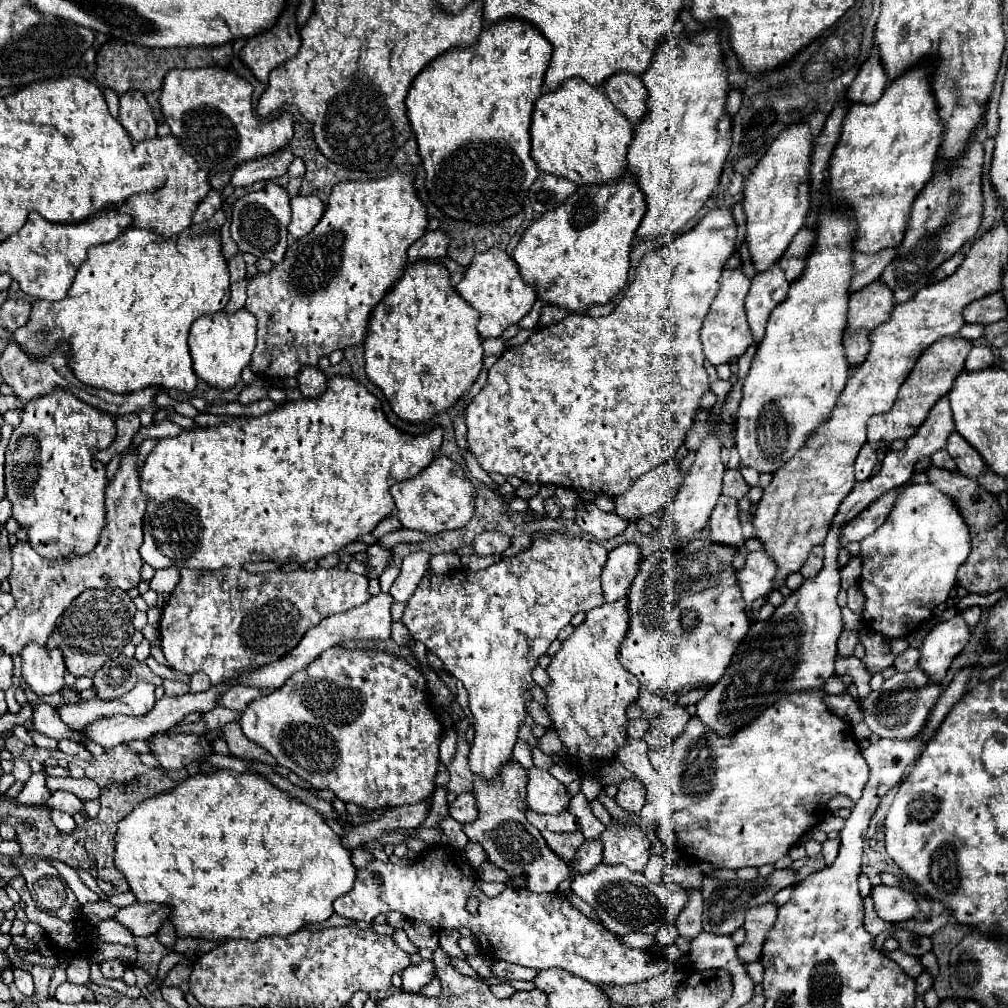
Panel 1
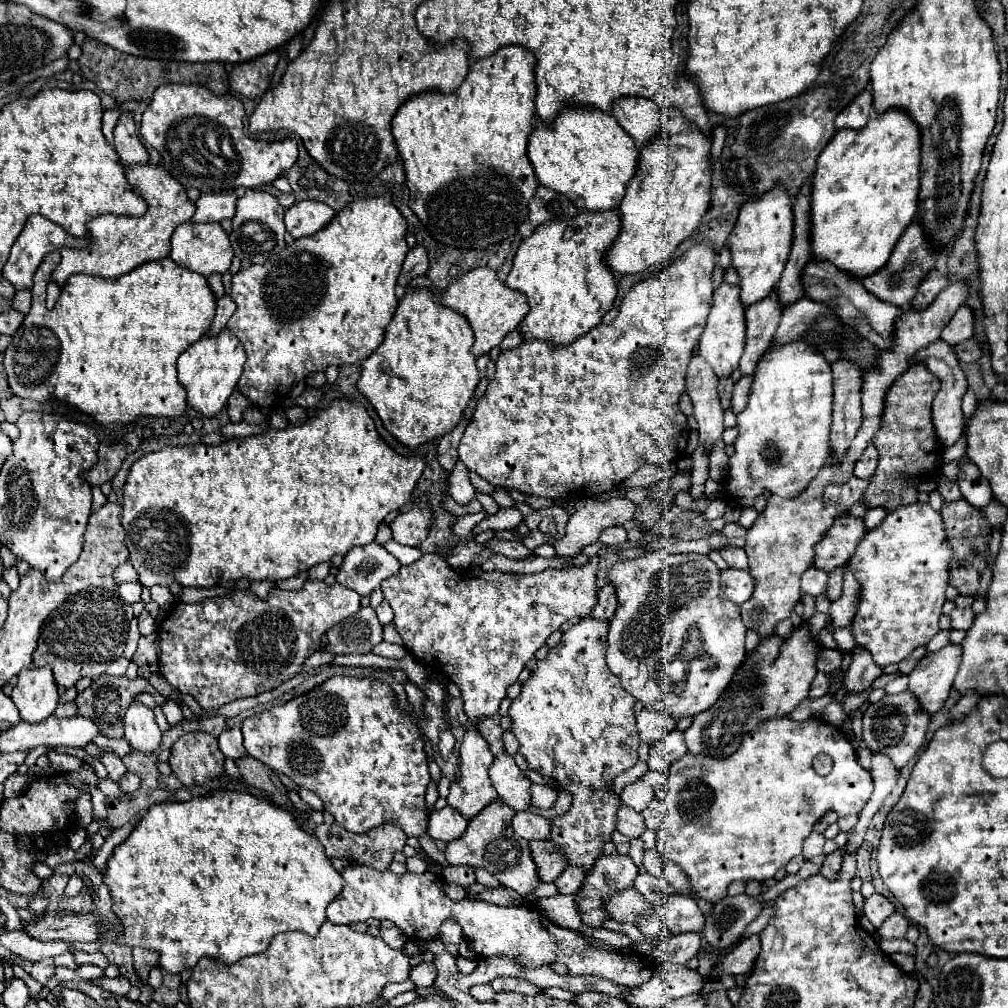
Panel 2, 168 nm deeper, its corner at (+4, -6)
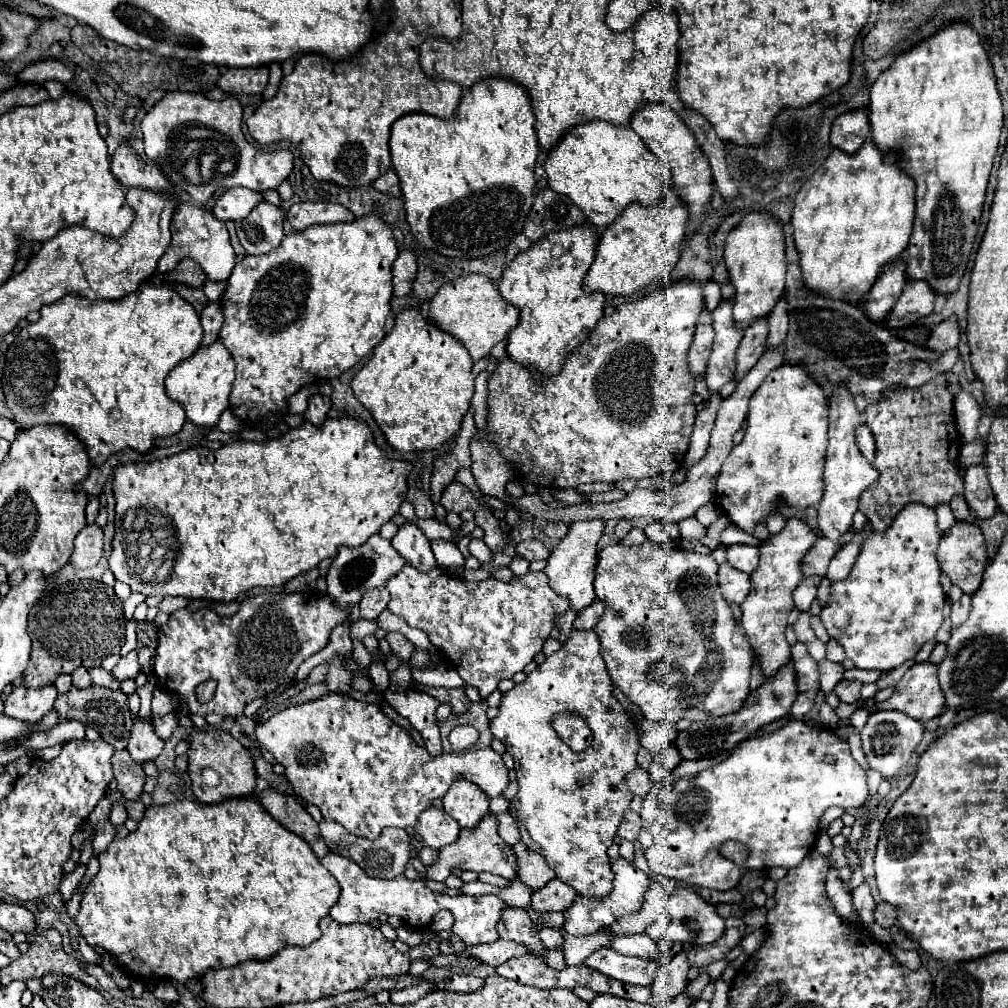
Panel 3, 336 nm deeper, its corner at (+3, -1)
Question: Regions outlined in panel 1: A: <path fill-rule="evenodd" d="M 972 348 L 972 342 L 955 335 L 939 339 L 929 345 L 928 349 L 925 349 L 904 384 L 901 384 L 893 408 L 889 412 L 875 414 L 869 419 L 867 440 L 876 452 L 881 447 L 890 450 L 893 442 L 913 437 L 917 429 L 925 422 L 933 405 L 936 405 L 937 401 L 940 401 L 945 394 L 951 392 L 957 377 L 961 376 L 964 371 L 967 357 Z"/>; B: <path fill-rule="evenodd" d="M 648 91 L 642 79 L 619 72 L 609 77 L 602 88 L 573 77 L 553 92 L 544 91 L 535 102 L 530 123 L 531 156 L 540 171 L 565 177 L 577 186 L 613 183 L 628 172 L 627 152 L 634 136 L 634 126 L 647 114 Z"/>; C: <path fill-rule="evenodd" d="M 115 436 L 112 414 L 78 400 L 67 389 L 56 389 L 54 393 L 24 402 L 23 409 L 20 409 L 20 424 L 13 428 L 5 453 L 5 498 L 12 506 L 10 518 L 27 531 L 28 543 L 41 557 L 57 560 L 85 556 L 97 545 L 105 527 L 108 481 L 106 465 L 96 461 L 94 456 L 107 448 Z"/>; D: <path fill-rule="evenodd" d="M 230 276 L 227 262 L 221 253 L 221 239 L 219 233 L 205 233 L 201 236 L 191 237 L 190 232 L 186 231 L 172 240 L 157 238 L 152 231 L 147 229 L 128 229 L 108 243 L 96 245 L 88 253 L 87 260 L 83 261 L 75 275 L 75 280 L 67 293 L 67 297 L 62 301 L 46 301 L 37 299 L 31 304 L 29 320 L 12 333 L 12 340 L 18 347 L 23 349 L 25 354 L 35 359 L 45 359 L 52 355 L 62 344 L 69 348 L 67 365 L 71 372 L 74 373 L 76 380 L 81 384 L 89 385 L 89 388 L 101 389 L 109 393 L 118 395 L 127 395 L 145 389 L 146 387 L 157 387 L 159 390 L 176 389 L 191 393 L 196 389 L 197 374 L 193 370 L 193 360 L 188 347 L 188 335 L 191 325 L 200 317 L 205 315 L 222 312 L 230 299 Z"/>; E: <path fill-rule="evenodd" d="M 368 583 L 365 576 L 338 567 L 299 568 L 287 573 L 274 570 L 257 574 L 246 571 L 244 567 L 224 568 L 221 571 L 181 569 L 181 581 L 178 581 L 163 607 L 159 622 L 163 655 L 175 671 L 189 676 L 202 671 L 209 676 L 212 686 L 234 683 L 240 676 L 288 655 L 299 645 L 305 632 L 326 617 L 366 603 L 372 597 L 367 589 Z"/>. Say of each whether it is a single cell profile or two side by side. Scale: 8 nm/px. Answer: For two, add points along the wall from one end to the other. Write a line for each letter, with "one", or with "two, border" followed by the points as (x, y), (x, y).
A: one
B: two, border (602, 88), (610, 102), (633, 126)
C: one
D: one
E: one

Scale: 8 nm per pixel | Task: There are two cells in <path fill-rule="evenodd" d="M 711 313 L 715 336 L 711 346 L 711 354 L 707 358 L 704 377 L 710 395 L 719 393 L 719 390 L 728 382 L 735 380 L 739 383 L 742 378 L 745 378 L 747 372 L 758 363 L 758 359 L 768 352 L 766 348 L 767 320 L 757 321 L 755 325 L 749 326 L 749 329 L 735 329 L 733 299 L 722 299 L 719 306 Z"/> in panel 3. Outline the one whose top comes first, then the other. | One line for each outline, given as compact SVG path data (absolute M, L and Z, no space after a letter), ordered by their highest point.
M722 299L711 313L715 336L704 377L710 395L734 380L736 349L744 335L744 330L735 329L733 299Z
M767 320L757 321L755 325L749 326L749 329L744 330L744 335L739 342L735 355L734 380L737 383L742 378L745 378L747 372L758 363L758 359L765 352L768 352L766 348L767 331Z

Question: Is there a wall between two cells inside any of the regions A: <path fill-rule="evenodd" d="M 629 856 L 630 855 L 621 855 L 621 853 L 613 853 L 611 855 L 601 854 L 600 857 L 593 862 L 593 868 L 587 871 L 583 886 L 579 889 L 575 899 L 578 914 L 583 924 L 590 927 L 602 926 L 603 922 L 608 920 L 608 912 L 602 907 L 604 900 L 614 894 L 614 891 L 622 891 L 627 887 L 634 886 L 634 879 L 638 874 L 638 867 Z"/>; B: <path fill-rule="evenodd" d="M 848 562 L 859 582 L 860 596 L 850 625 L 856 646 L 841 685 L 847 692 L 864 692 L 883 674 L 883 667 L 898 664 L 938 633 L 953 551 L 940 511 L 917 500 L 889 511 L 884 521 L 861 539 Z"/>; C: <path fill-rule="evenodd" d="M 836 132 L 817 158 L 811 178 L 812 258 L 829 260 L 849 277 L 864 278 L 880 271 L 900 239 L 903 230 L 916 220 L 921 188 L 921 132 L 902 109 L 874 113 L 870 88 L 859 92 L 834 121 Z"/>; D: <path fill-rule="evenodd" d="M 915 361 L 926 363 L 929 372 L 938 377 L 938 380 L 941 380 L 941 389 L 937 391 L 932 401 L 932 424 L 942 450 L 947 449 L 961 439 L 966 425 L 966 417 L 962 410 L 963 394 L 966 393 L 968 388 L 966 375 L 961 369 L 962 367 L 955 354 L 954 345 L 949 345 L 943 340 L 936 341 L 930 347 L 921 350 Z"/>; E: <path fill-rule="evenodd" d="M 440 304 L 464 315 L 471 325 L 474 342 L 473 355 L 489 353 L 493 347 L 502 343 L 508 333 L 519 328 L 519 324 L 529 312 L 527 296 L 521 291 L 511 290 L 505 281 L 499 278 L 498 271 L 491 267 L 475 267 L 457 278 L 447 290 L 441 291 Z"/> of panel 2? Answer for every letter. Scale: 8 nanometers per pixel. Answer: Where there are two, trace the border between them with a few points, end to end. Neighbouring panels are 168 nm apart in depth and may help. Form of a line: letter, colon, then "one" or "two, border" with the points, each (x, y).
A: one
B: two, border (856, 646), (864, 647), (874, 661), (882, 667)
C: two, border (873, 112), (861, 128), (843, 127), (836, 130)
D: one
E: one

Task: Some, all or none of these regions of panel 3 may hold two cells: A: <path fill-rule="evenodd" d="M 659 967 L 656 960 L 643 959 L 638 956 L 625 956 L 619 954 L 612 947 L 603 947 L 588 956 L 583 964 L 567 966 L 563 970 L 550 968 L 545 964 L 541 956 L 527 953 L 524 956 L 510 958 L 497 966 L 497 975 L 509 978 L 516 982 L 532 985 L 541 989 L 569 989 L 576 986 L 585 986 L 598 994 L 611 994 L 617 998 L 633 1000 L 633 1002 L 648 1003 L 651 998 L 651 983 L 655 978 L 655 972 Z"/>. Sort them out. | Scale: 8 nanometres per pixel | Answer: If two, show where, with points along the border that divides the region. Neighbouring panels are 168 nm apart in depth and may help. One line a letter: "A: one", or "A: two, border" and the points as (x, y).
A: two, border (583, 964), (619, 981), (650, 987)

